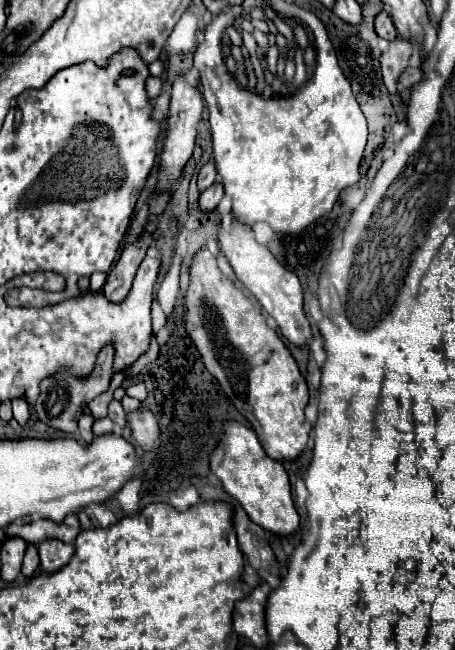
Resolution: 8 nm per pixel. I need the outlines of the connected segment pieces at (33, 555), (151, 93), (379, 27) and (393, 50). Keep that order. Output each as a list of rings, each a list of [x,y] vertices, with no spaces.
[[[28,544],[28,548],[26,548],[26,556],[24,556],[24,562],[22,562],[22,574],[24,574],[26,578],[32,578],[32,576],[36,574],[38,566],[40,566],[38,550],[36,550],[34,544]]]
[[[150,76],[150,78],[146,80],[146,92],[148,92],[148,98],[150,98],[150,102],[154,102],[154,100],[158,98],[160,90],[162,90],[162,80],[160,80],[160,78],[154,78],[154,76]]]
[[[380,12],[378,16],[376,16],[376,20],[374,20],[374,30],[376,30],[376,34],[380,36],[380,38],[384,38],[384,40],[394,40],[394,36],[396,36],[396,28],[394,28],[394,24],[392,24],[392,20],[390,20],[390,16],[386,14],[386,12]]]
[[[398,38],[388,46],[386,52],[380,56],[380,68],[382,68],[382,78],[388,88],[388,92],[396,92],[398,86],[398,76],[404,72],[408,66],[408,60],[412,56],[412,42]]]

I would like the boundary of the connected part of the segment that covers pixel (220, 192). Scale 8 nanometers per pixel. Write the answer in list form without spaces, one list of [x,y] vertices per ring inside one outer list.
[[[216,180],[208,190],[204,190],[204,192],[200,194],[200,208],[202,208],[204,212],[214,210],[214,208],[218,206],[218,202],[220,202],[222,196],[224,196],[224,186],[222,186],[220,180]]]

